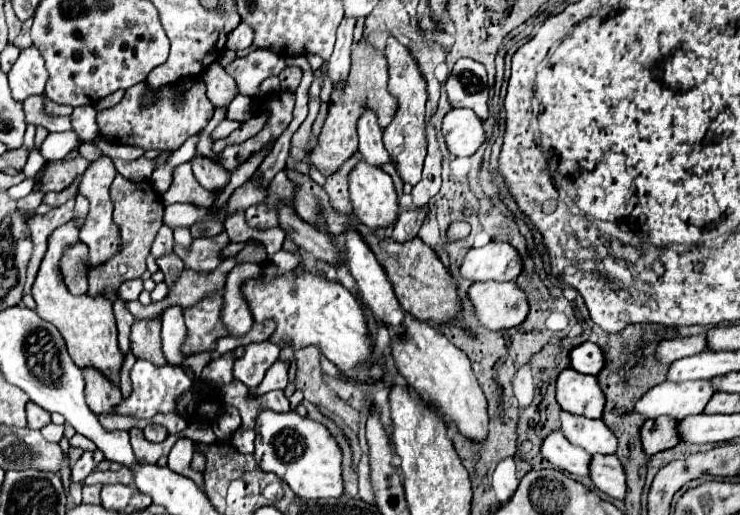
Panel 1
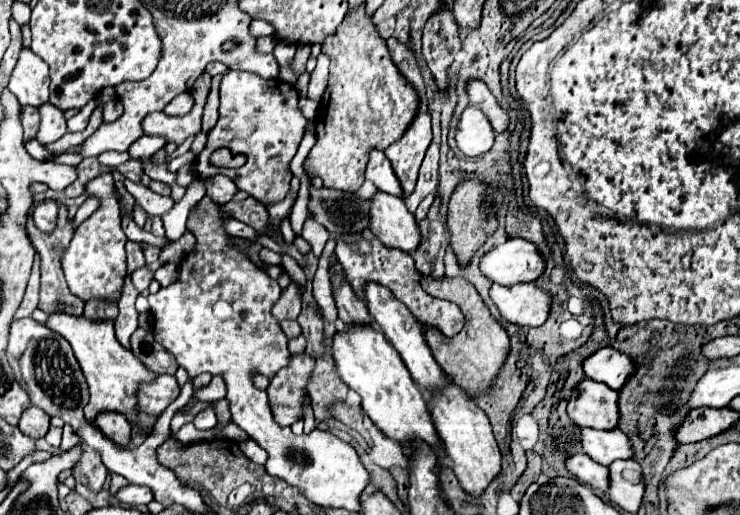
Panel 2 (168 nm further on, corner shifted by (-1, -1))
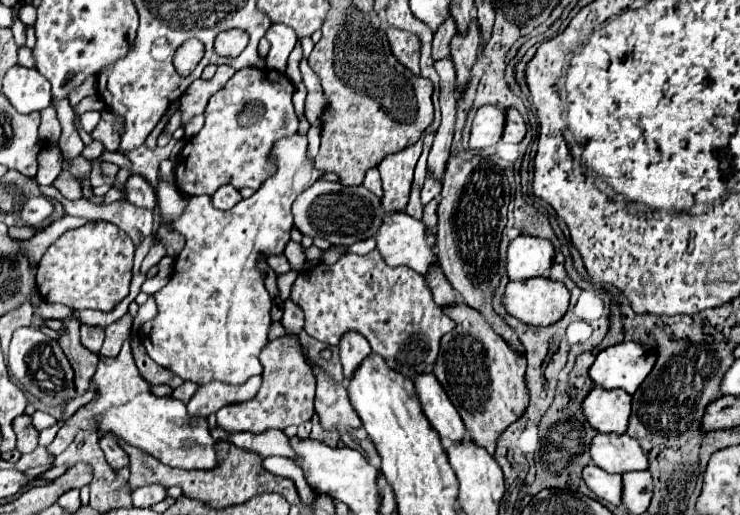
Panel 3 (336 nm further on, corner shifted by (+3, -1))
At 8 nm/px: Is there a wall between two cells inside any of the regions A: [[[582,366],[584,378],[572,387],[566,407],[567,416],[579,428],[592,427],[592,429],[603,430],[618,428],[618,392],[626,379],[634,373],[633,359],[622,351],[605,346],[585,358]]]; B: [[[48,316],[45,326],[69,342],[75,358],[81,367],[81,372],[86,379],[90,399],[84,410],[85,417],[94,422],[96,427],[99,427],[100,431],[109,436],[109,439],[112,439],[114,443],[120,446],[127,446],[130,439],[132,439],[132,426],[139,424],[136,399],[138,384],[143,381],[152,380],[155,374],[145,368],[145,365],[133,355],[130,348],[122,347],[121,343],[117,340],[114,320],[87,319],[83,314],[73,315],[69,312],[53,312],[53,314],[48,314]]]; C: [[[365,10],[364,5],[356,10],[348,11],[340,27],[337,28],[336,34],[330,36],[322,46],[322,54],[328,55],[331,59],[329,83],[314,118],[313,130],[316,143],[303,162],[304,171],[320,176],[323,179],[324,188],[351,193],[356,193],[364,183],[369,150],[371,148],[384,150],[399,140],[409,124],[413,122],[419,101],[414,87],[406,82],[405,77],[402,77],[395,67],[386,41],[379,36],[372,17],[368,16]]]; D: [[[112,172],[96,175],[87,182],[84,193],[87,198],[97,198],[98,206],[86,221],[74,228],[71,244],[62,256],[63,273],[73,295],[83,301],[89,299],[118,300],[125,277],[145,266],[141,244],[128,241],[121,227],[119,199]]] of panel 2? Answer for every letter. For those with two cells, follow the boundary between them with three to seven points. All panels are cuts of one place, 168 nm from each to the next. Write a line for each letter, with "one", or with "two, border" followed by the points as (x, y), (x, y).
A: two, border (584, 377), (599, 380), (617, 392)
B: two, border (94, 422), (95, 417), (102, 410), (114, 410), (120, 411), (131, 426)
C: one
D: two, border (128, 241), (125, 244), (125, 265), (126, 271), (129, 274)

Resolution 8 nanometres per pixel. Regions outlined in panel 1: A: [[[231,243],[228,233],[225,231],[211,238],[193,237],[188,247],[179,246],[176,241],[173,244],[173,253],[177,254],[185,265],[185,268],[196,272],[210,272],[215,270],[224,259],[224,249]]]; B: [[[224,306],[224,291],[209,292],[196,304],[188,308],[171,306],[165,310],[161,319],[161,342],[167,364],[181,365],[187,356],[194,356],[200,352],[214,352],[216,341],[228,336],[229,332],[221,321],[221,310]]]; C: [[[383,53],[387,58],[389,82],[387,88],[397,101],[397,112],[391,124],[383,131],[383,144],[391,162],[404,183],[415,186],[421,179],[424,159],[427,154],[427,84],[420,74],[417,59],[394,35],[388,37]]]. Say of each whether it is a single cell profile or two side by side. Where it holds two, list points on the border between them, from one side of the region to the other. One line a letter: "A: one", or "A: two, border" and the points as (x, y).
A: one
B: two, border (183, 309), (185, 337), (180, 350), (184, 357)
C: one

